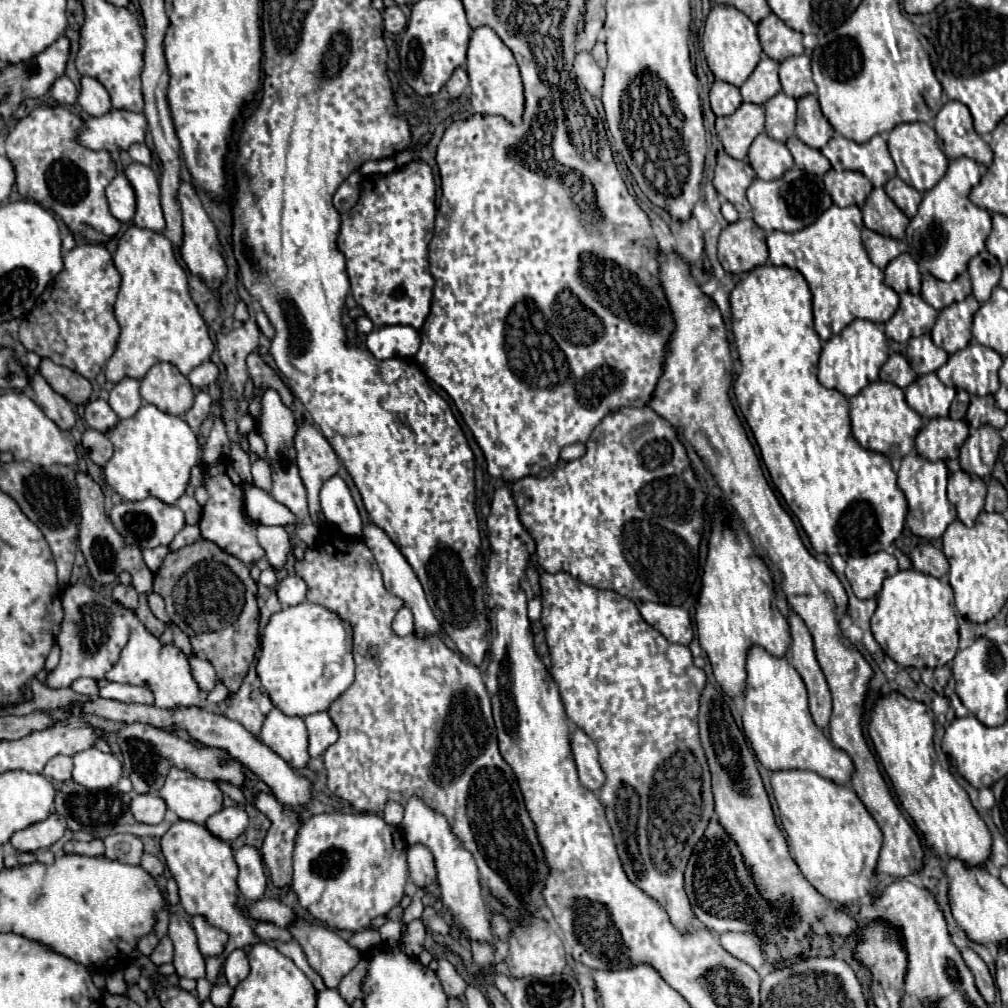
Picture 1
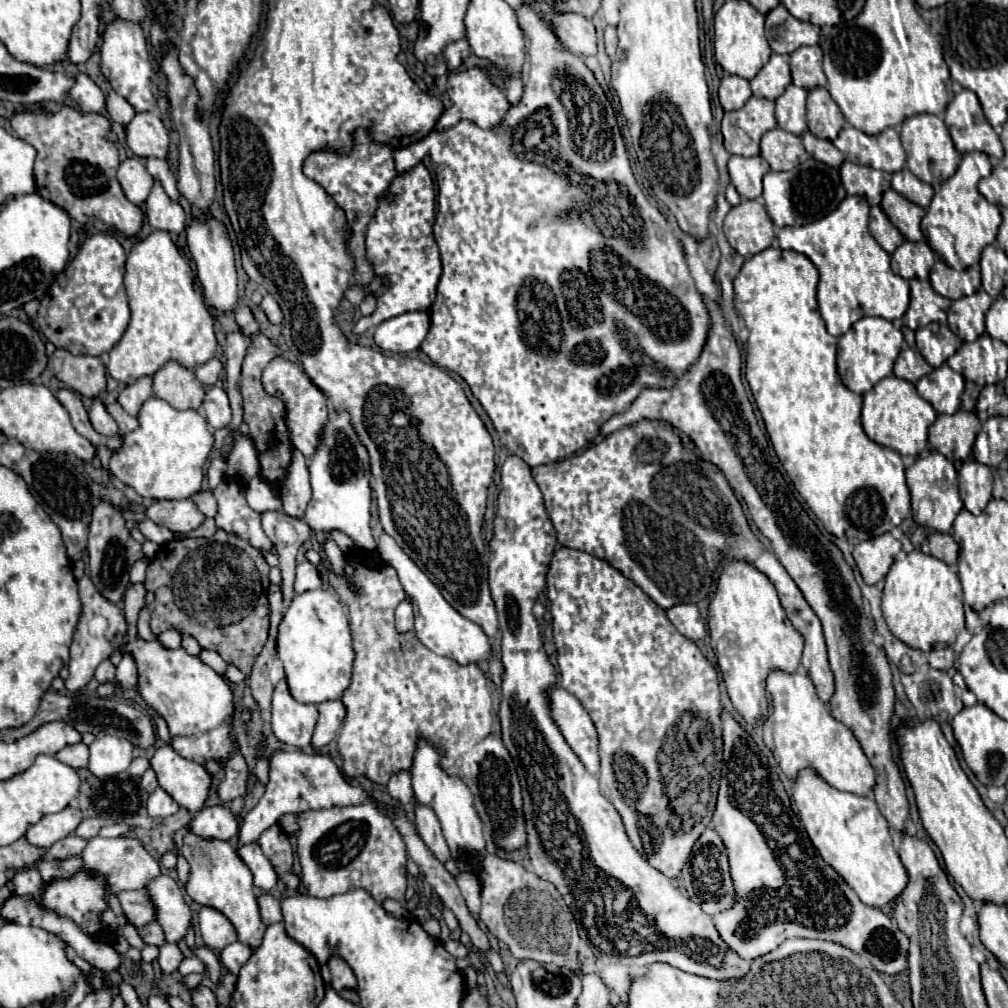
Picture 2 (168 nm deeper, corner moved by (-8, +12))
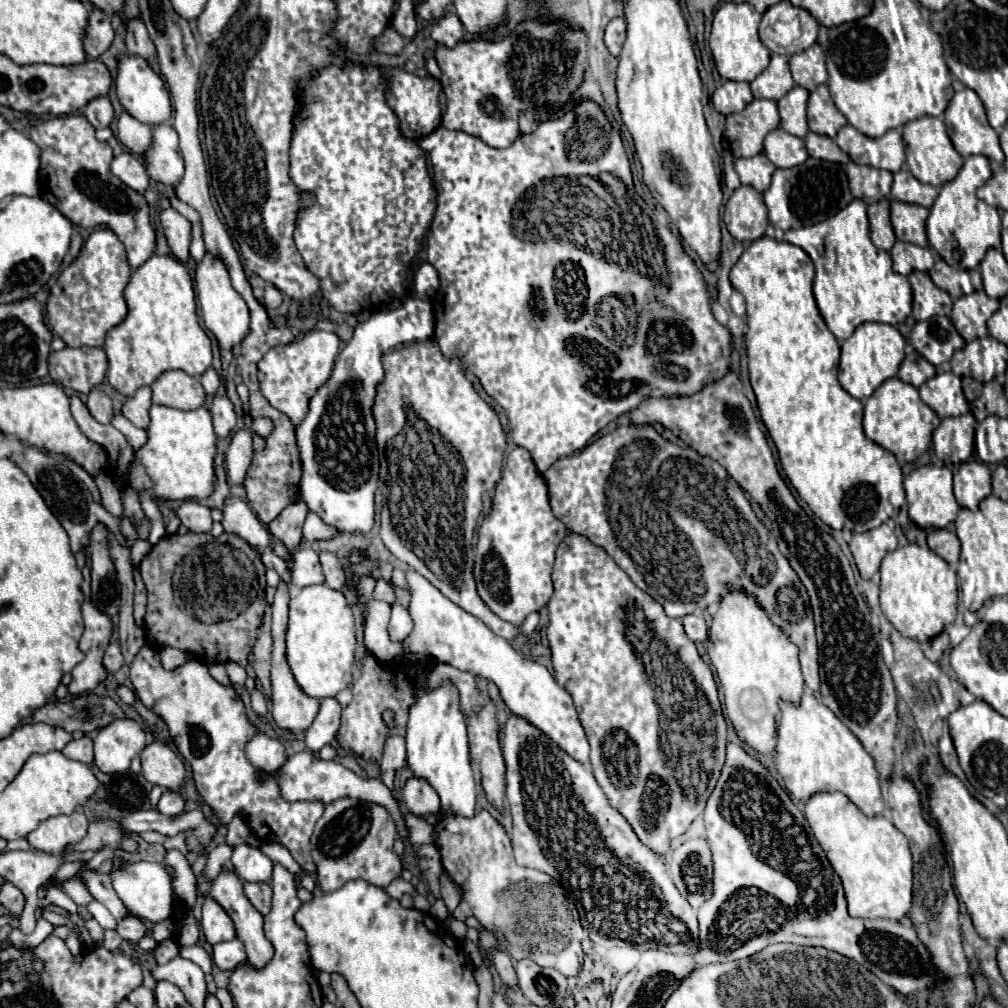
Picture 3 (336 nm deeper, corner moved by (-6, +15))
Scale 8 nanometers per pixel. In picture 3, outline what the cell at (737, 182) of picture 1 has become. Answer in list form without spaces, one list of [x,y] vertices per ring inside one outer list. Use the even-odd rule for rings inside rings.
[[[764,153],[750,157],[750,159],[736,159],[736,173],[740,175],[740,181],[744,185],[754,187],[760,193],[768,189],[774,171],[776,167],[768,161]]]

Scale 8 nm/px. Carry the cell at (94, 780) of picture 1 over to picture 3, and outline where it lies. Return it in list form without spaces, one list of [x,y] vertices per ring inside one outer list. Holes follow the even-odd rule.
[[[134,719],[112,721],[94,739],[94,763],[104,773],[124,773],[144,745],[144,731]]]

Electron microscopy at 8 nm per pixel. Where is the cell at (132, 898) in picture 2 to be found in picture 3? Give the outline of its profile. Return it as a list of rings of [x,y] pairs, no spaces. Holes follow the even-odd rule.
[[[82,865],[80,871],[78,871],[78,877],[84,881],[88,893],[96,901],[100,901],[116,919],[122,919],[124,915],[128,915],[128,909],[124,907],[124,903],[118,899],[116,891],[112,889],[112,883],[110,883],[108,875],[90,871],[90,869],[86,869],[86,865]]]

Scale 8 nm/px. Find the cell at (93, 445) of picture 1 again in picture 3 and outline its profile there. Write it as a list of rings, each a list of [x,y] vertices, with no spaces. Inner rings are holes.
[[[94,387],[88,393],[86,407],[96,421],[100,421],[100,423],[110,423],[112,421],[112,401],[100,387]]]

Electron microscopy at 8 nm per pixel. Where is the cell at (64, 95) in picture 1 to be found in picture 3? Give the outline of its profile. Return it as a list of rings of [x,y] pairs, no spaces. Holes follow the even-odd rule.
[[[98,97],[94,101],[90,101],[84,109],[84,117],[96,127],[96,129],[102,129],[102,127],[110,127],[112,119],[114,119],[114,109],[112,109],[112,103],[108,101],[108,97]]]

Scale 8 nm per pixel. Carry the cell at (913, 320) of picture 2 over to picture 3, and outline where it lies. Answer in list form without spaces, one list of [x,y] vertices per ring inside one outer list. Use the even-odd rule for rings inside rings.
[[[910,273],[908,281],[914,291],[914,309],[912,319],[914,321],[926,321],[934,315],[950,315],[952,311],[952,299],[946,291],[938,289],[928,273]]]

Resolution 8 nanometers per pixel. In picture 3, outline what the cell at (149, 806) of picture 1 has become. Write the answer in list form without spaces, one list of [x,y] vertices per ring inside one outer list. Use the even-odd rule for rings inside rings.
[[[164,791],[160,803],[158,803],[158,811],[162,815],[180,815],[184,811],[184,799],[176,793],[176,791]]]

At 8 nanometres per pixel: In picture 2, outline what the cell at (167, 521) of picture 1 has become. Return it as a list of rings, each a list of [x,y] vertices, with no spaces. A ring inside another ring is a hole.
[[[186,498],[186,500],[154,500],[146,508],[146,516],[174,534],[186,534],[194,528],[198,528],[204,522],[204,514],[196,508],[196,504]]]

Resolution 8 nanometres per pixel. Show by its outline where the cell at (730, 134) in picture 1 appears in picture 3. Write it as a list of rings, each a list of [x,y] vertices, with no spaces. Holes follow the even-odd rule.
[[[754,99],[742,113],[726,117],[726,139],[732,155],[754,157],[764,149],[764,137],[774,131],[780,123],[778,107],[770,99]]]

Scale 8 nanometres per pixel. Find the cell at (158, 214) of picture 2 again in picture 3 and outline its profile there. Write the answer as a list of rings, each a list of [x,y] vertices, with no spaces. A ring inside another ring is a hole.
[[[166,209],[160,215],[160,223],[168,241],[168,247],[172,249],[172,253],[176,255],[176,259],[180,259],[182,263],[186,263],[190,259],[190,237],[192,237],[192,223],[182,217],[178,211],[174,209]]]

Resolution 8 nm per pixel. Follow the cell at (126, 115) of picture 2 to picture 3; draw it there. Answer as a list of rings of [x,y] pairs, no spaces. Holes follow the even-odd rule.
[[[124,111],[118,117],[118,139],[132,153],[138,153],[140,157],[144,157],[144,165],[146,165],[146,151],[148,151],[148,145],[152,145],[152,129],[148,125],[140,123],[130,113]]]

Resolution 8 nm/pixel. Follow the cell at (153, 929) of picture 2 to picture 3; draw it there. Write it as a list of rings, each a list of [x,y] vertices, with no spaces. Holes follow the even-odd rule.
[[[128,915],[128,917],[124,917],[122,921],[118,921],[116,933],[118,933],[124,941],[132,941],[132,943],[136,943],[140,937],[144,937],[144,935],[148,933],[148,929],[146,929],[146,925],[144,925],[138,917]]]

